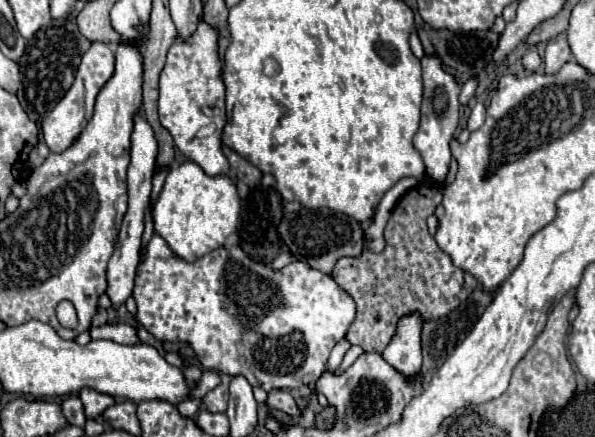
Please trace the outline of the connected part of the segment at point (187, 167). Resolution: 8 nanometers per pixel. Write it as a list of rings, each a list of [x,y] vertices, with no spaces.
[[[185,161],[179,167],[169,169],[159,199],[153,207],[153,223],[155,233],[167,241],[177,257],[185,261],[195,261],[205,253],[225,245],[225,239],[237,229],[239,213],[241,199],[233,177],[211,177],[195,161]]]

